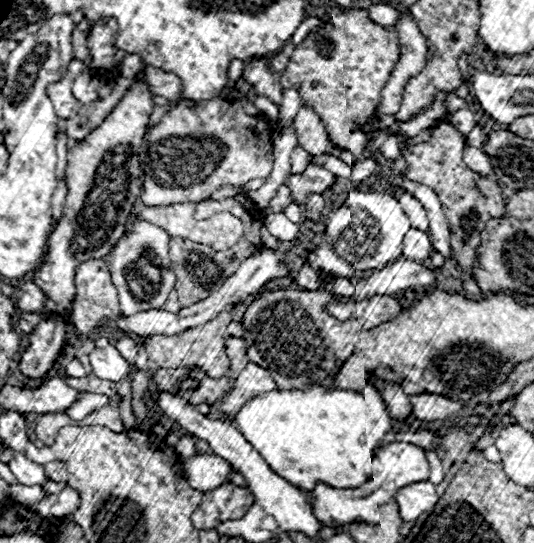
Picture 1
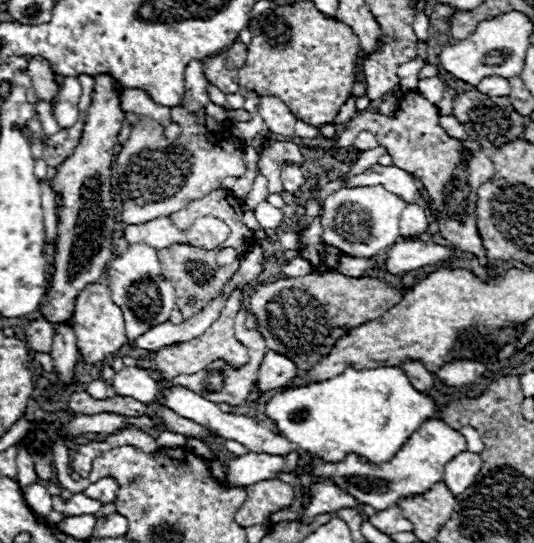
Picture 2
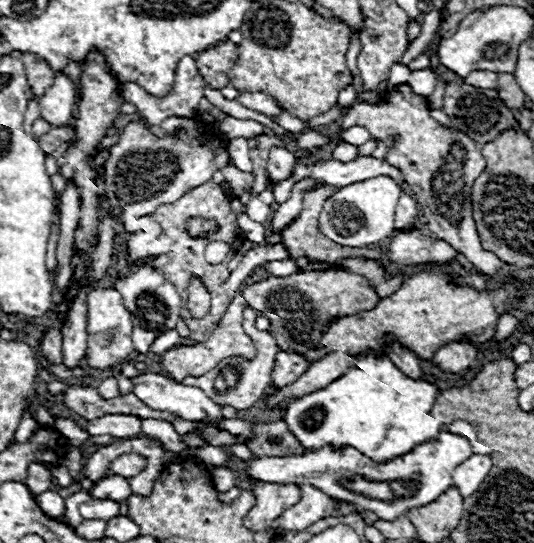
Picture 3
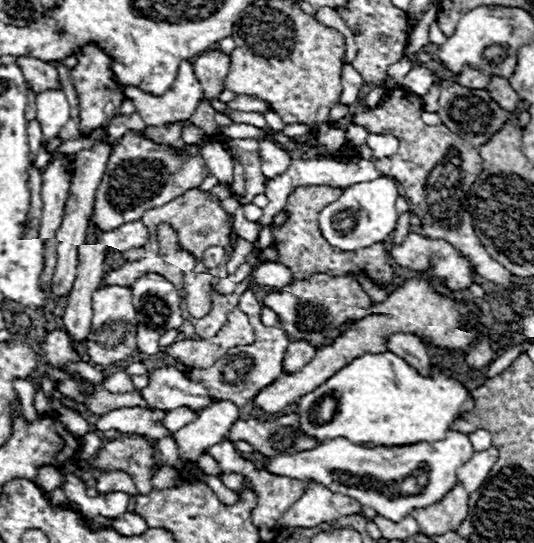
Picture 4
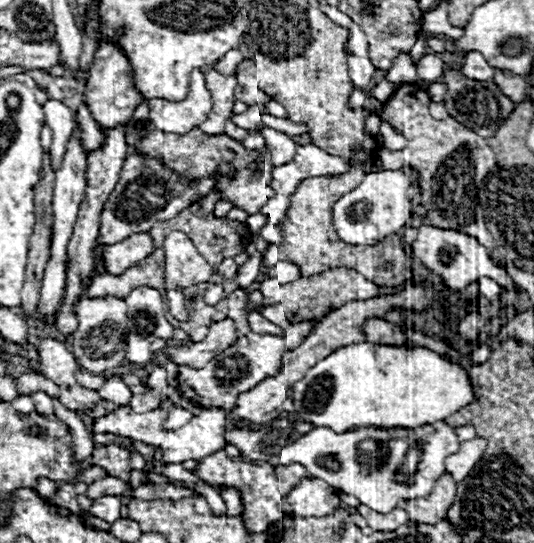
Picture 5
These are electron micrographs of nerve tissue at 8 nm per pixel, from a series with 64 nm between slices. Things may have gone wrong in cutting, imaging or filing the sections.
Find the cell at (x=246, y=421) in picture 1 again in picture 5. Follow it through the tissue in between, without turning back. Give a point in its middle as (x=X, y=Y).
(x=362, y=384)

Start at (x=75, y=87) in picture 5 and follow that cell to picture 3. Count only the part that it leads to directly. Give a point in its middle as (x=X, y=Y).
(x=41, y=75)

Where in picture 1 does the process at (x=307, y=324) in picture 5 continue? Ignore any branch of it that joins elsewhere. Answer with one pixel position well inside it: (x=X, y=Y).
(x=255, y=380)

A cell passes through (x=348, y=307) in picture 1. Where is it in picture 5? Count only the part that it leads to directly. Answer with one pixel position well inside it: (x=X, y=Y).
(x=456, y=258)

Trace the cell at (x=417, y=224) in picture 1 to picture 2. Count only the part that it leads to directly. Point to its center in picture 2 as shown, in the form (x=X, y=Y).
(x=396, y=180)

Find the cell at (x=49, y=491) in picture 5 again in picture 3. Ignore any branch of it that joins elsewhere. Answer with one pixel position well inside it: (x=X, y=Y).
(x=40, y=480)

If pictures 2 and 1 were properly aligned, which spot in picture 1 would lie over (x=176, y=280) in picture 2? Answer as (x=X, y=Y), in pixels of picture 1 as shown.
(x=178, y=271)

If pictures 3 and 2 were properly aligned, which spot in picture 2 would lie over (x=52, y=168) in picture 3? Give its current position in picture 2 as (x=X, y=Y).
(x=44, y=163)

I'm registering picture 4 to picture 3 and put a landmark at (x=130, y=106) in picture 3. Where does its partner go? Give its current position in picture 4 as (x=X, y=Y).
(x=127, y=109)

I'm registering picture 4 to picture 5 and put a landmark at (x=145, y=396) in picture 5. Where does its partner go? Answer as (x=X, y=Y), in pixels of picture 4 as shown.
(x=155, y=389)

